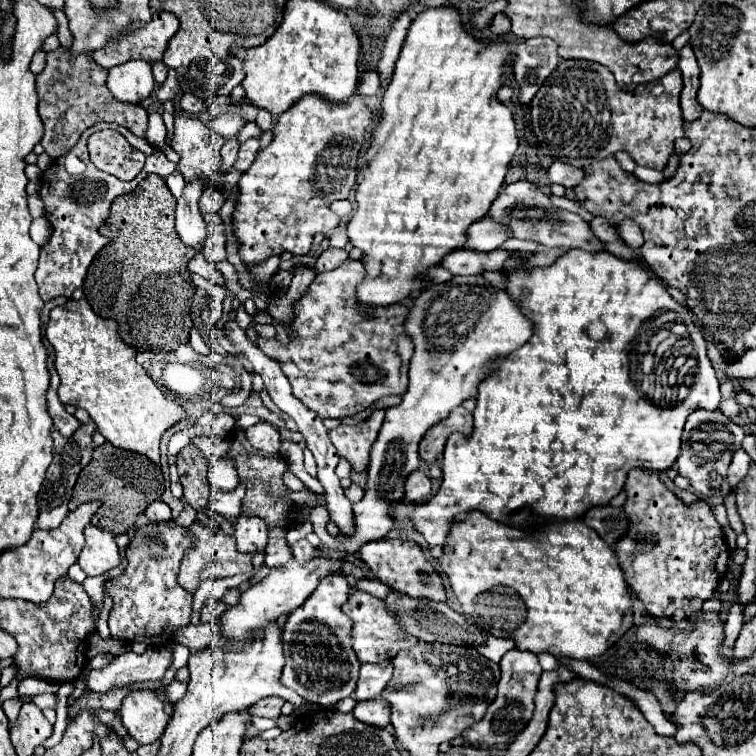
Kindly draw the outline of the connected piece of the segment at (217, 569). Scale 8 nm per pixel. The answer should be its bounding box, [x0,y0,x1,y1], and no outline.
[179,522,237,592]

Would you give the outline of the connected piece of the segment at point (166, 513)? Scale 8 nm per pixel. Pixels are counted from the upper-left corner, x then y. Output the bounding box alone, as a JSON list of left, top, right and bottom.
[145,500,171,522]

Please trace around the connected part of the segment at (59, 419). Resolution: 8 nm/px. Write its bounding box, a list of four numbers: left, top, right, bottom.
[45,340,81,436]

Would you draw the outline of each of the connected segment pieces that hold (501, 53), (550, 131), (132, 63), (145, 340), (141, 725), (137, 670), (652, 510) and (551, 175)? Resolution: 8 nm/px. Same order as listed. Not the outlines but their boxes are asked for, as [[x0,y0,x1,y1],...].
[[347,6,519,306],[531,60,685,168],[107,60,155,104],[83,174,195,352],[121,690,169,744],[87,645,172,692],[613,468,729,618],[547,160,583,188]]

